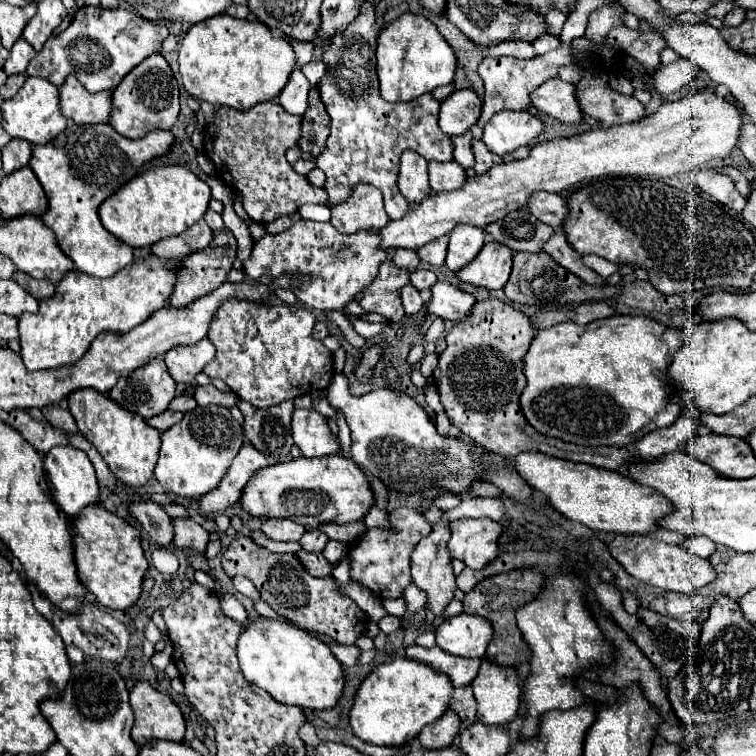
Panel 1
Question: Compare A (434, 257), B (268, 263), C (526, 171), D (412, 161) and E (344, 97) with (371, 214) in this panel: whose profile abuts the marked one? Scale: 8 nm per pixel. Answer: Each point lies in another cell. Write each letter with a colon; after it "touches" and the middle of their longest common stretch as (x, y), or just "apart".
A: apart
B: touches (351, 233)
C: touches (384, 225)
D: apart
E: touches (372, 186)

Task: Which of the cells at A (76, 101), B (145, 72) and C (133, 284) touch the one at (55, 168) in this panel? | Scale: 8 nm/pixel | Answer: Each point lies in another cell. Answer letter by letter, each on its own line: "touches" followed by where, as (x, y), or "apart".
A: touches (87, 124)
B: touches (136, 137)
C: touches (103, 277)

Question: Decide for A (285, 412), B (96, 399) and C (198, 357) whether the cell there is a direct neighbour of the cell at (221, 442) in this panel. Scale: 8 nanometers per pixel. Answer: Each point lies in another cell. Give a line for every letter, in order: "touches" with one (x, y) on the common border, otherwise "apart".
A: touches (243, 433)
B: touches (158, 456)
C: apart

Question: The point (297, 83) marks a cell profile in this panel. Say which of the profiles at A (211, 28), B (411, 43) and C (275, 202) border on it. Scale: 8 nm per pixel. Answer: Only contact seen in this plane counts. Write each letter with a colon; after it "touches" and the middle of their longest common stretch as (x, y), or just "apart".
A: touches (287, 82)
B: apart
C: touches (285, 110)

